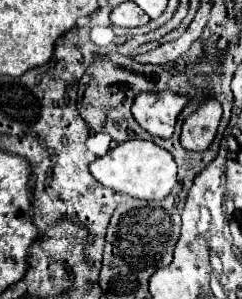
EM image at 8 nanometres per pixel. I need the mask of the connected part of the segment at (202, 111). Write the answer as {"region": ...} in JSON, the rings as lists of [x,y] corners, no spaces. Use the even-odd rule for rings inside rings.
{"region":[[[207,96],[199,104],[199,108],[191,116],[185,118],[183,132],[181,132],[181,144],[187,150],[195,150],[195,152],[205,150],[215,138],[221,114],[223,114],[221,104],[215,98]]]}

